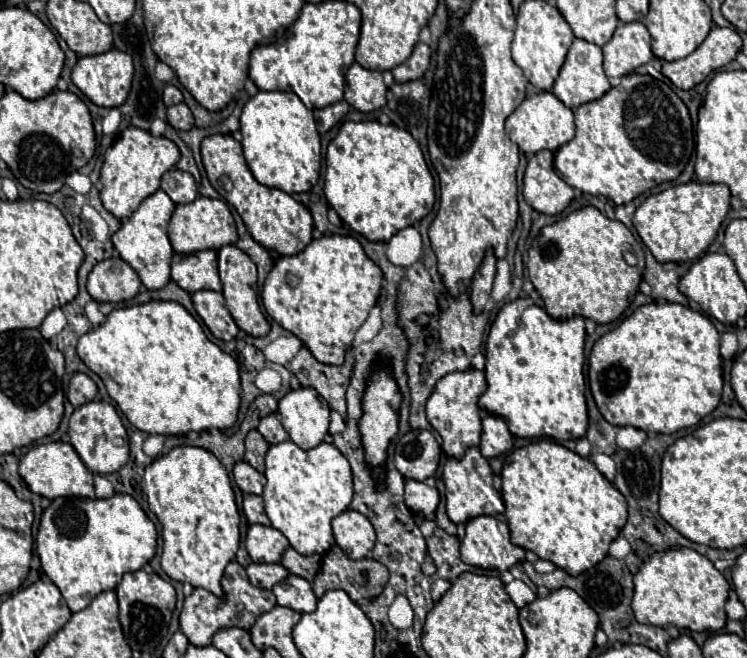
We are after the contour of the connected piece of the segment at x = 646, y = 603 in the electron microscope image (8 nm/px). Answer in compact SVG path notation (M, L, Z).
M672 548L650 556L633 578L632 611L640 624L676 626L690 632L716 632L726 626L724 604L730 584L714 564L692 548Z

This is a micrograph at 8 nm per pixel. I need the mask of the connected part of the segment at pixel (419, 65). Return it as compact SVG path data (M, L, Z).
M418 42L412 56L404 64L396 66L392 70L392 76L396 82L410 82L410 80L422 78L424 72L428 70L428 66L430 66L430 48L422 42Z

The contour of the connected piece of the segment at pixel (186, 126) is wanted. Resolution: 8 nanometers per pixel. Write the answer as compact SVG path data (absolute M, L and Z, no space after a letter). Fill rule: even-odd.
M182 102L168 108L168 124L176 130L190 130L194 126L194 118L190 108Z

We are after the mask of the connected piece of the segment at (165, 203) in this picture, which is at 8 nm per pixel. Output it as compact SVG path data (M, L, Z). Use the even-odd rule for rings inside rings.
M158 190L152 196L148 196L138 206L138 210L122 222L120 230L112 236L114 248L118 250L120 258L134 268L140 282L148 290L160 290L170 282L170 258L174 252L170 246L170 240L168 240L168 220L172 216L174 208L176 208L176 204L168 198L168 194Z

